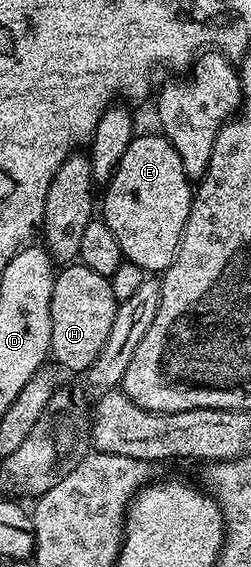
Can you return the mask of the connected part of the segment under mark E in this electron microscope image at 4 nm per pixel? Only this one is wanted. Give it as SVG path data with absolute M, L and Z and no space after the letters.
M164 134L157 136L134 135L133 140L123 150L123 158L119 158L119 166L113 169L113 176L104 185L105 197L100 197L99 212L105 224L119 241L122 257L135 266L139 266L147 274L163 274L177 257L177 248L181 244L181 235L189 217L189 207L193 201L194 189L183 170L183 162L179 162L179 154L175 154L175 146Z

